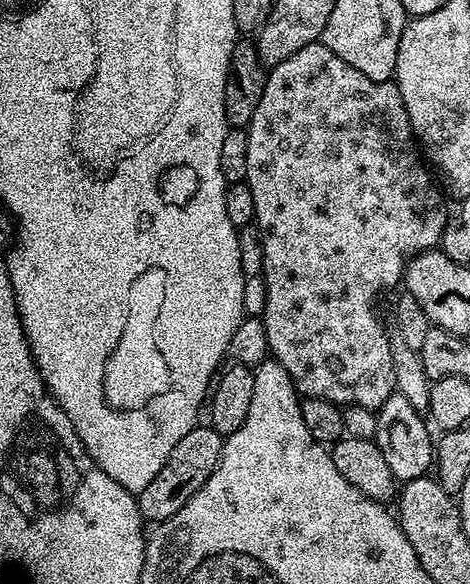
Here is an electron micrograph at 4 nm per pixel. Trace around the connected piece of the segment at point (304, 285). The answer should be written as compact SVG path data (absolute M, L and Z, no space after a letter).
M322 43L294 51L284 62L270 66L266 76L264 94L261 95L257 109L253 111L250 125L246 127L249 139L246 182L249 191L253 191L254 224L259 225L259 241L263 244L261 276L267 288L267 298L261 316L267 328L267 347L270 356L279 361L285 371L289 371L296 389L304 398L324 397L340 407L360 405L377 411L385 403L385 399L396 392L396 388L391 339L388 330L383 330L383 325L375 314L375 300L386 285L398 286L402 282L409 255L422 253L424 249L434 249L442 242L449 212L443 206L443 197L431 178L432 170L417 148L411 120L394 80L374 81L369 79L369 75L361 75L357 67L349 67L349 63L341 59L341 55L333 55L333 51L329 51L329 47Z

